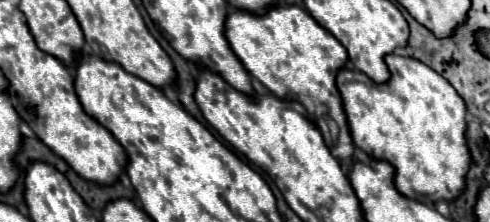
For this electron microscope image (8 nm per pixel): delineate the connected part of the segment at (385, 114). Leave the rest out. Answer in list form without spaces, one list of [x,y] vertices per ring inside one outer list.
[[[388,54],[384,58],[390,80],[384,84],[374,84],[366,74],[352,68],[340,68],[336,76],[336,86],[342,96],[342,106],[348,118],[348,128],[354,146],[364,150],[368,156],[376,160],[386,160],[394,166],[394,186],[400,194],[424,202],[434,204],[436,200],[454,200],[464,188],[464,176],[470,166],[470,152],[466,148],[464,130],[466,130],[466,106],[458,92],[436,74],[430,66],[416,58]]]

